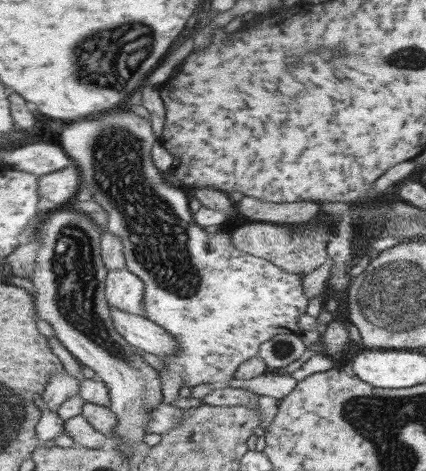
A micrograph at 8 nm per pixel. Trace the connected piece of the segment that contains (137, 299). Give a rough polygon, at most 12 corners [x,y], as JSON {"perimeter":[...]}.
{"perimeter":[[127,268],[107,275],[111,307],[144,316],[145,283]]}

